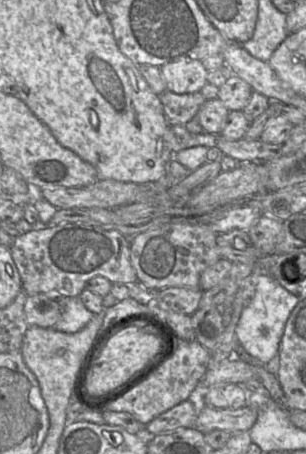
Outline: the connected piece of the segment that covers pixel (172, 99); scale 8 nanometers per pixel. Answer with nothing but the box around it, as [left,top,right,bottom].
[160,90,206,125]

